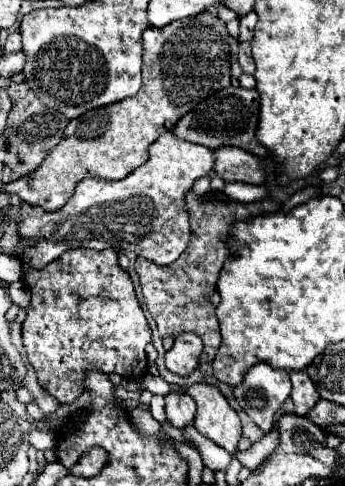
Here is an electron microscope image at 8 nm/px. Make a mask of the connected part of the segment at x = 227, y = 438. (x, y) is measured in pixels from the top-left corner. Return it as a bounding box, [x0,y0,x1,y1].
[188,384,242,454]

